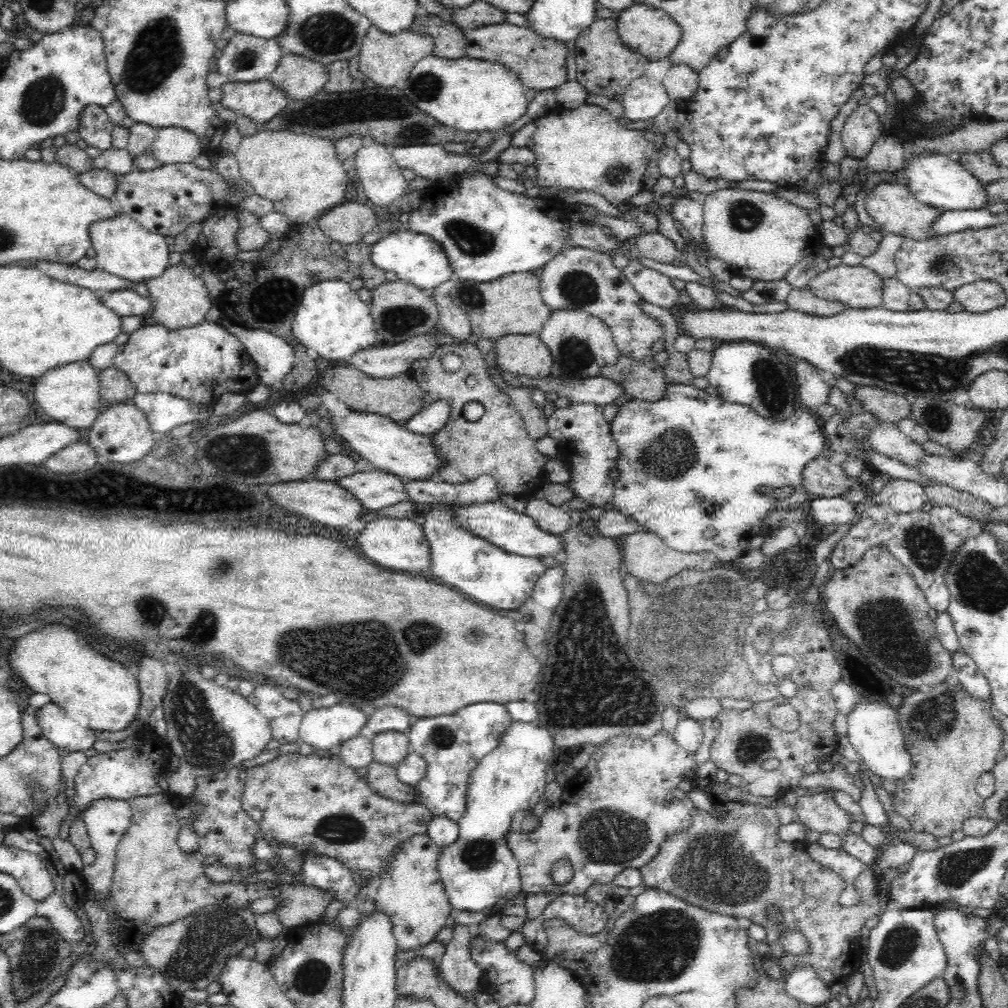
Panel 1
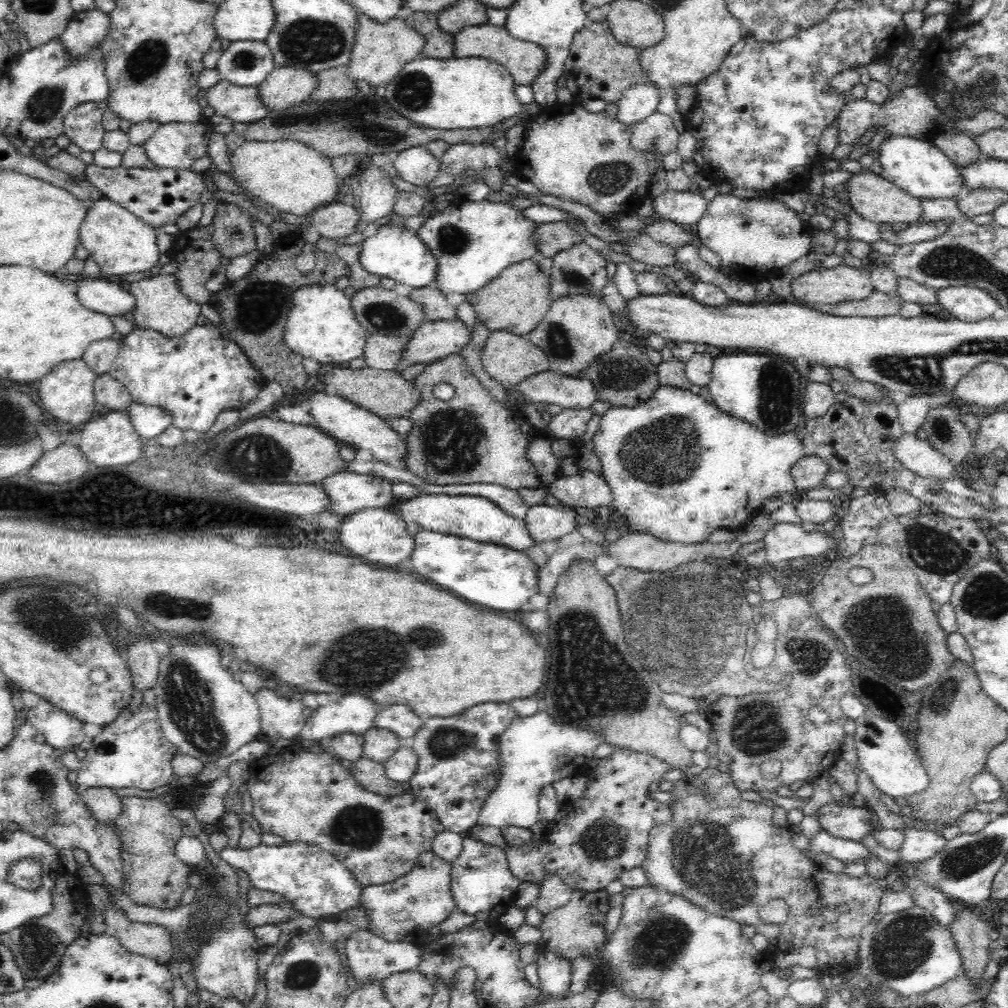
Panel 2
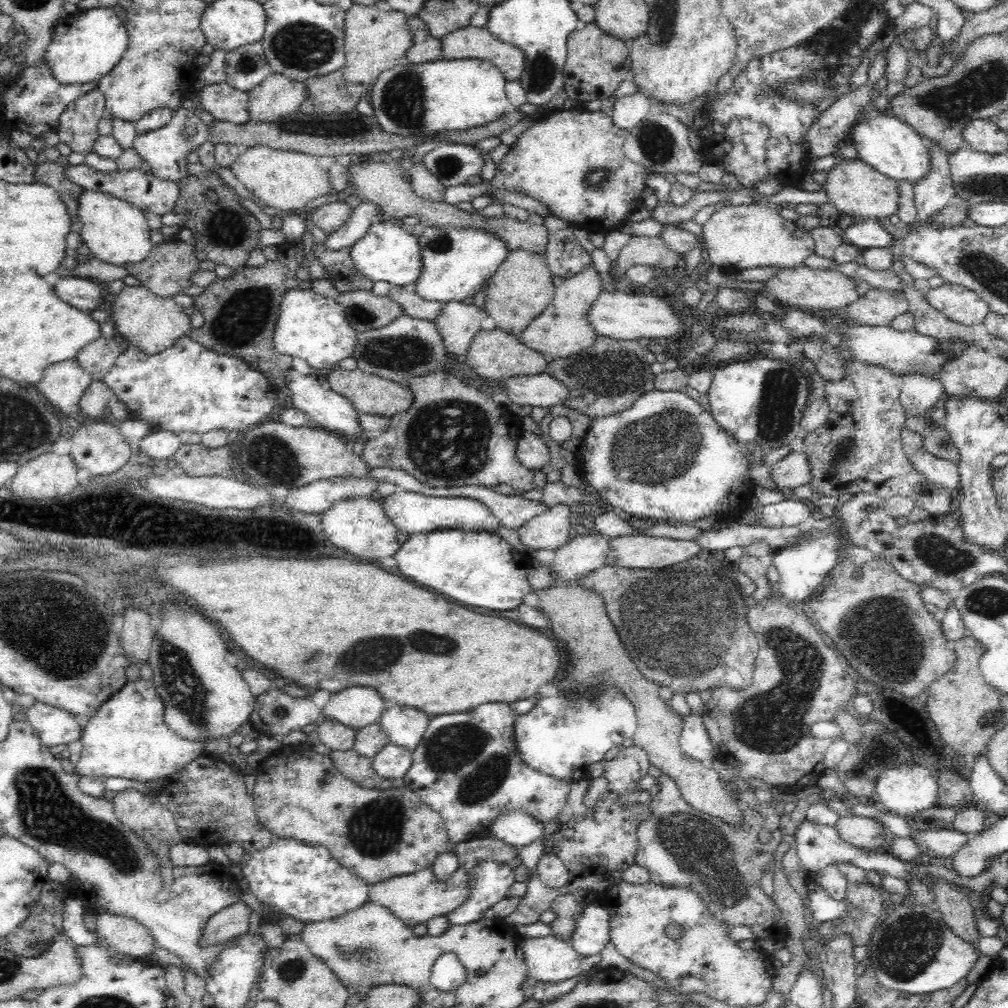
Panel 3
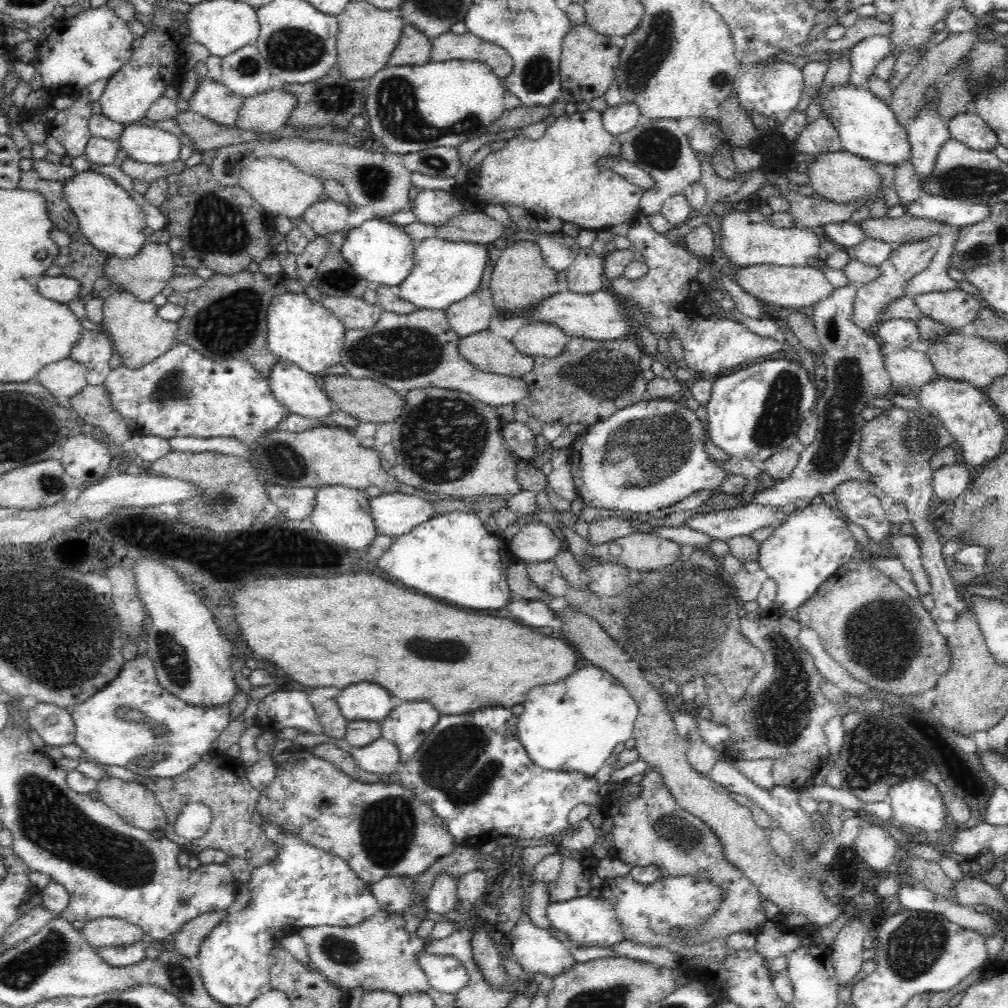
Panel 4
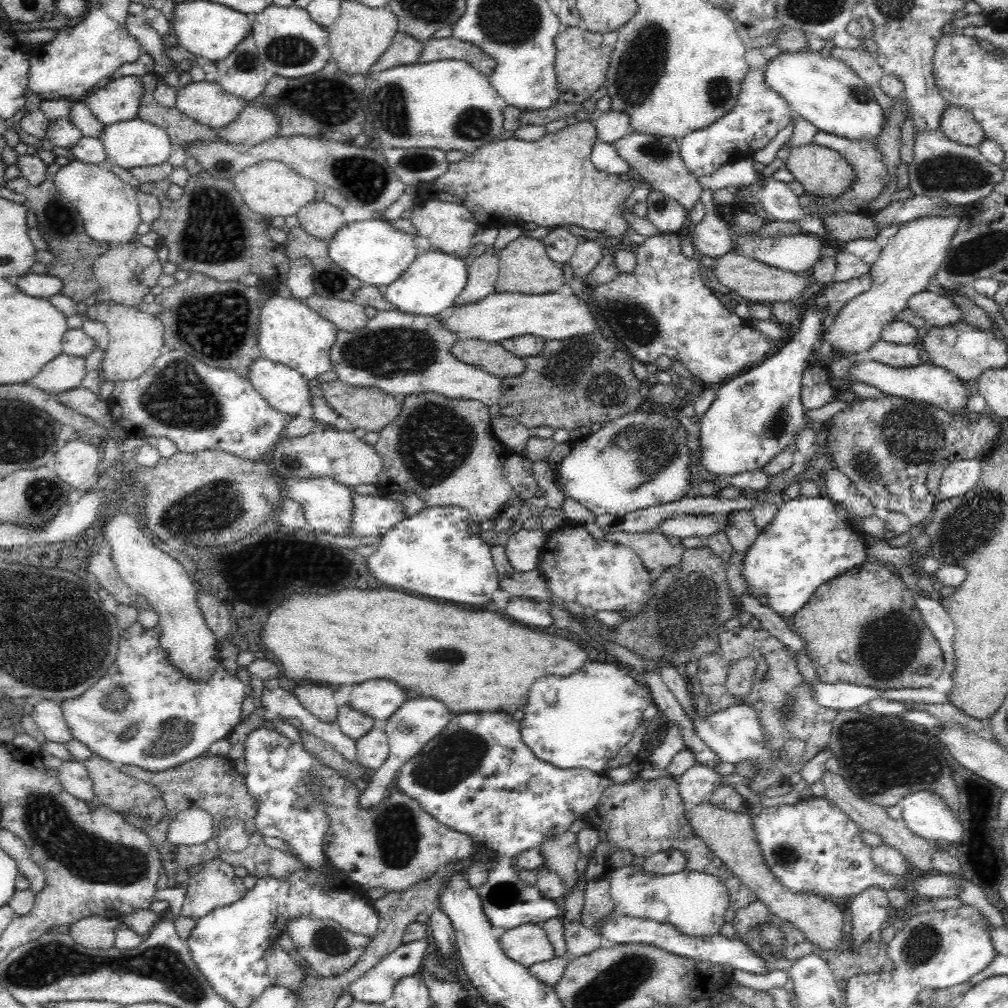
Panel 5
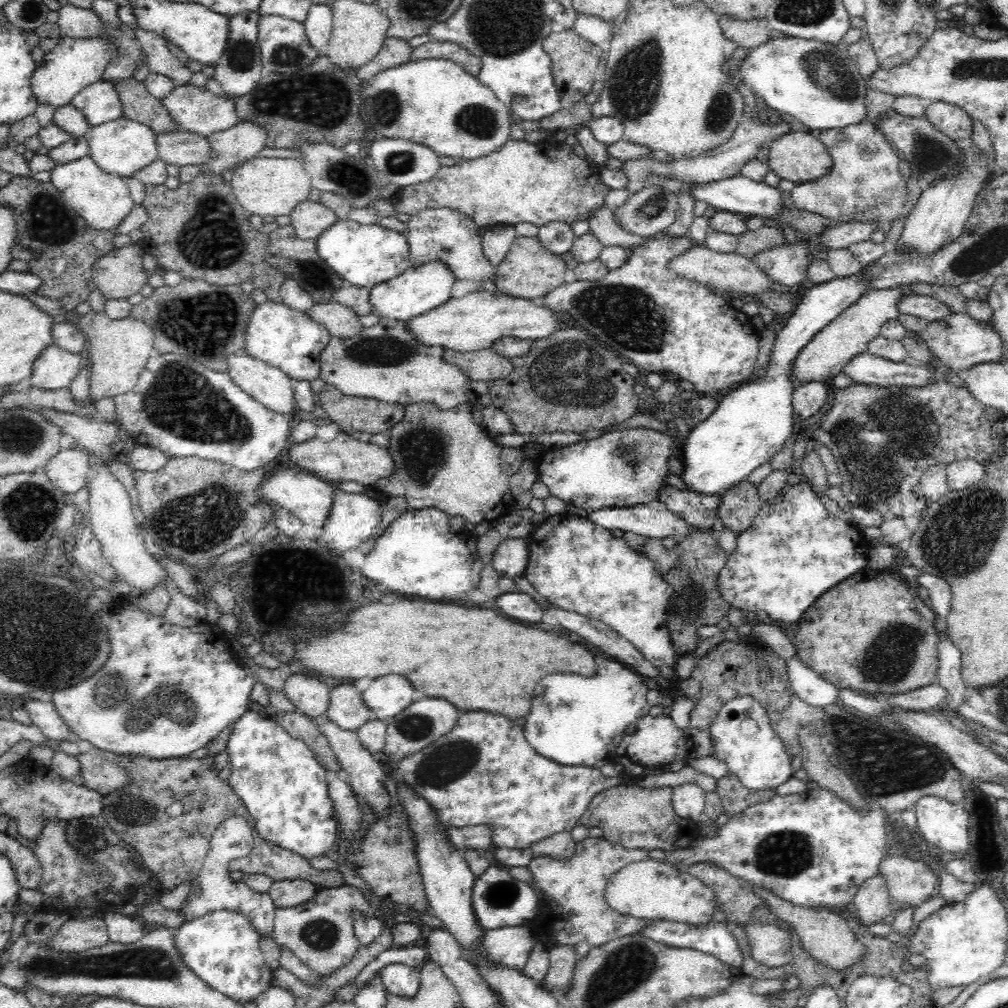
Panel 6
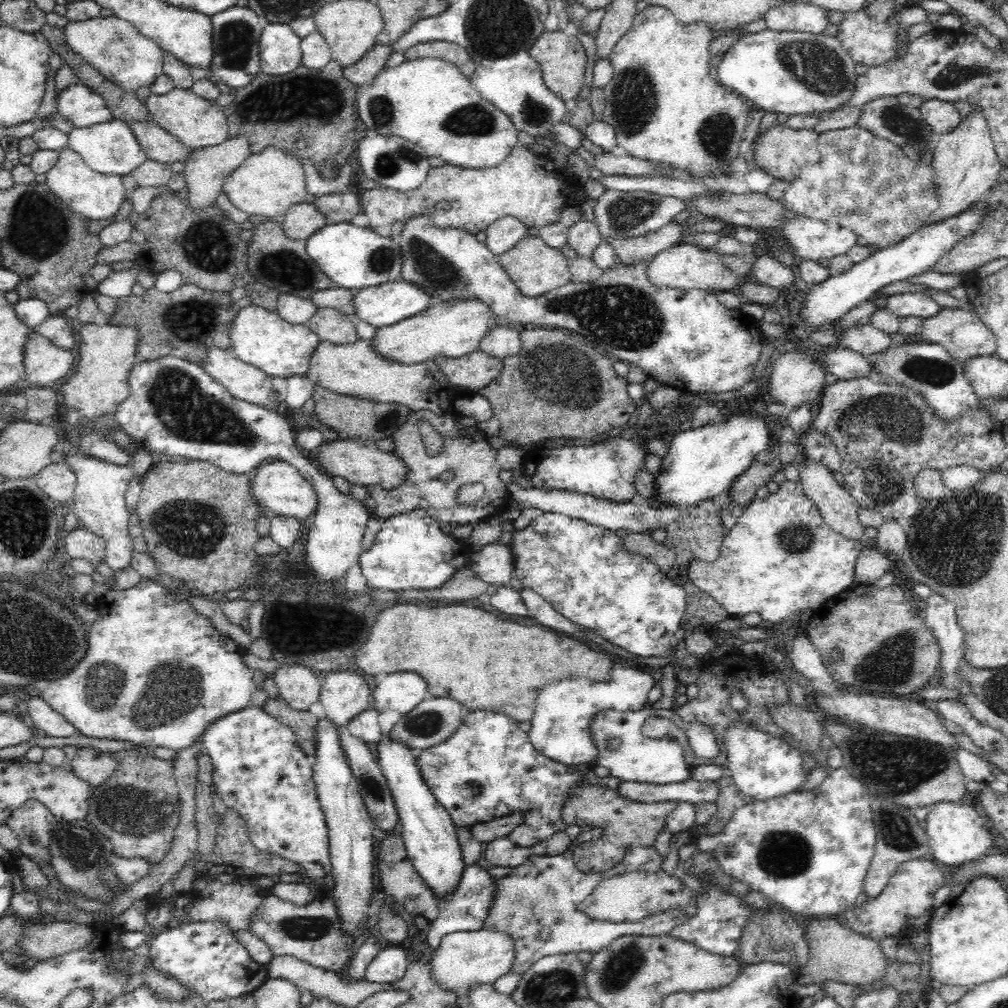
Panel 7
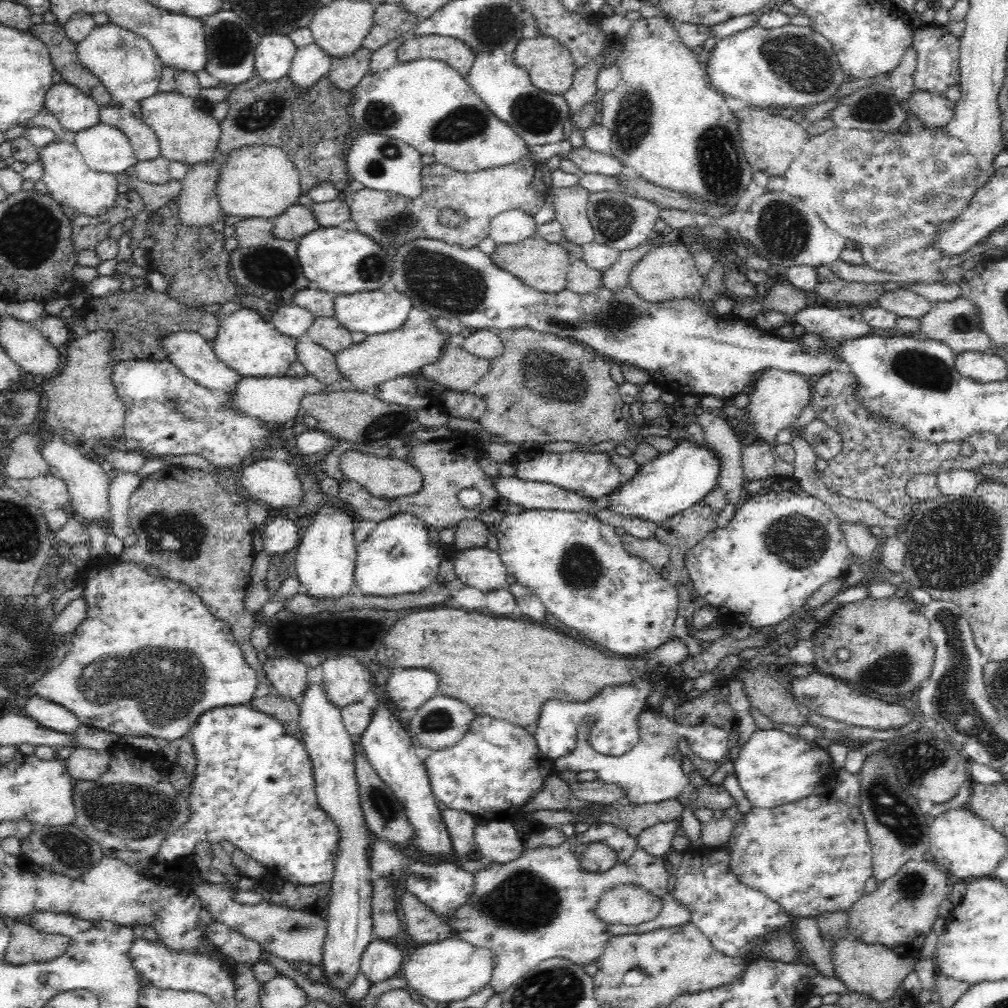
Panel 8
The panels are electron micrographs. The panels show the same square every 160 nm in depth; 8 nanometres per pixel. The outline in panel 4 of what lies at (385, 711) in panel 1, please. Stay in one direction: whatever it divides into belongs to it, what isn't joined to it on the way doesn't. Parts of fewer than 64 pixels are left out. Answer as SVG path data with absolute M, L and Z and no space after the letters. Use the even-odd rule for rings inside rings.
M403 702L393 708L390 715L381 721L381 736L396 746L399 762L404 766L412 760L414 754L421 747L425 738L432 732L440 720L440 713L430 706L428 702Z

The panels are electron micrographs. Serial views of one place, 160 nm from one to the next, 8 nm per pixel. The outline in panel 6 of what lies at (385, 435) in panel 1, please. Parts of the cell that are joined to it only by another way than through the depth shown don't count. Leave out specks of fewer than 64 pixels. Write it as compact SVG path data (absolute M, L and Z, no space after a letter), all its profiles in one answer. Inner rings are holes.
M244 349L228 357L228 364L232 381L268 410L284 415L295 410L294 380L279 368L251 358Z

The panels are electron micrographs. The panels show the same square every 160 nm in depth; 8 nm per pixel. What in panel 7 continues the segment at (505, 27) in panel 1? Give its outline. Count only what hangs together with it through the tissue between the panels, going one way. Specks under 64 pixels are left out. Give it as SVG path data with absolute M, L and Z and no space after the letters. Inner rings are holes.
M432 41L422 44L415 44L407 48L403 52L406 61L416 60L417 58L441 58L451 62L459 68L459 71L465 77L471 78L475 71L475 64L470 56L470 53L456 43L448 41Z

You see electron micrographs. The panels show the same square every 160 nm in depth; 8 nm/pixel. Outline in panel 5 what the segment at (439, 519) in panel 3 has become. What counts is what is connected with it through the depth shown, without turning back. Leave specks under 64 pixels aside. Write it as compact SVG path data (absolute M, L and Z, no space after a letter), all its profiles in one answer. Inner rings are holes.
M352 494L353 514L348 536L383 536L404 520L402 506L378 495Z

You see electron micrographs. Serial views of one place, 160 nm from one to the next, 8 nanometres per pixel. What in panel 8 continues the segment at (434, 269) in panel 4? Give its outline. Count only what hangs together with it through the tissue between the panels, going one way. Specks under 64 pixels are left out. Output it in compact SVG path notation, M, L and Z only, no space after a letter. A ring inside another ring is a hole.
M379 290L356 292L356 294L335 296L332 307L336 321L350 332L364 332L366 336L384 334L386 331L398 330L412 308L411 300L400 291L384 294Z

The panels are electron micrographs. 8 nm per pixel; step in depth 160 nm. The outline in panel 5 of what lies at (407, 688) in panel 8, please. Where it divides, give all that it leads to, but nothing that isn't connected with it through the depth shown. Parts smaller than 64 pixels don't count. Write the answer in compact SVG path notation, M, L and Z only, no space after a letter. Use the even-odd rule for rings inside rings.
M380 678L355 685L350 692L348 704L374 721L388 721L407 700L406 692L397 682Z

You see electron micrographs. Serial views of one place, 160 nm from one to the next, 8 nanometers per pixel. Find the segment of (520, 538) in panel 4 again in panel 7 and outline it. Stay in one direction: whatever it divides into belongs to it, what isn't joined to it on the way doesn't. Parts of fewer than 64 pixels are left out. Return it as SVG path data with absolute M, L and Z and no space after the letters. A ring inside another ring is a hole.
M488 543L474 550L469 558L468 569L487 585L508 586L512 578L512 551L505 544Z

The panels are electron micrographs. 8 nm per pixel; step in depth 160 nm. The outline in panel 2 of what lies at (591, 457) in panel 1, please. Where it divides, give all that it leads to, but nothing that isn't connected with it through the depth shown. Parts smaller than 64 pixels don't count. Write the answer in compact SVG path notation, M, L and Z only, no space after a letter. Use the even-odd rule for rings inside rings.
M588 408L562 409L549 422L550 439L572 438L572 436L580 438L586 430L586 422L590 420L590 416L592 416L592 412ZM577 470L573 475L559 476L546 488L547 493L557 498L561 505L572 509L606 507L609 516L616 511L610 487L604 478L590 470Z

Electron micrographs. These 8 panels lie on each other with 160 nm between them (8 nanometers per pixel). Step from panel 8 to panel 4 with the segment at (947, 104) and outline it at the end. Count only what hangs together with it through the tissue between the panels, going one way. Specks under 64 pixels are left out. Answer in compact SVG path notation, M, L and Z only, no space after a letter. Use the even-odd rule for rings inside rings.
M971 107L954 114L948 121L948 130L952 139L959 140L975 151L992 151L998 146L996 133Z

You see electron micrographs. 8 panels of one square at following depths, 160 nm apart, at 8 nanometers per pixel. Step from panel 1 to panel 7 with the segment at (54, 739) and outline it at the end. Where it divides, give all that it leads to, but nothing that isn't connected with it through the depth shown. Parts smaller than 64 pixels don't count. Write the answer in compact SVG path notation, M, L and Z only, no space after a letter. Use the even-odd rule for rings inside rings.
M40 697L28 701L27 721L40 730L44 730L48 737L66 738L78 734L76 728L56 710L52 709Z

